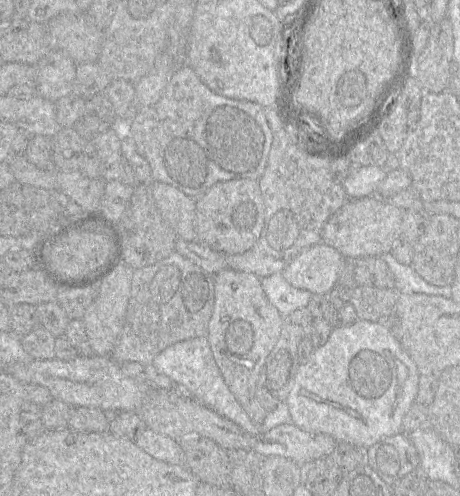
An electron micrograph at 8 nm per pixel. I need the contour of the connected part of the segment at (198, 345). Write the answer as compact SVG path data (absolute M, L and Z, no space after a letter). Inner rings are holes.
M206 336L168 346L154 358L152 366L158 373L164 374L174 382L177 388L173 392L186 393L220 416L231 420L251 435L267 432L279 425L292 424L292 418L286 403L279 404L273 411L267 413L262 424L256 424L249 418L226 385L214 360Z

